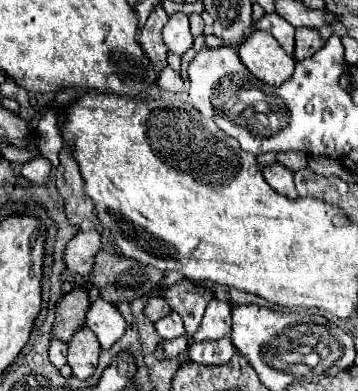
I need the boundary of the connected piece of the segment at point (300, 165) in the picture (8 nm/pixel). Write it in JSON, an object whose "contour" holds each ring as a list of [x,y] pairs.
{"contour":[[[287,151],[287,153],[279,153],[277,161],[281,165],[285,165],[291,171],[299,171],[307,167],[307,153],[299,153],[299,151]]]}

